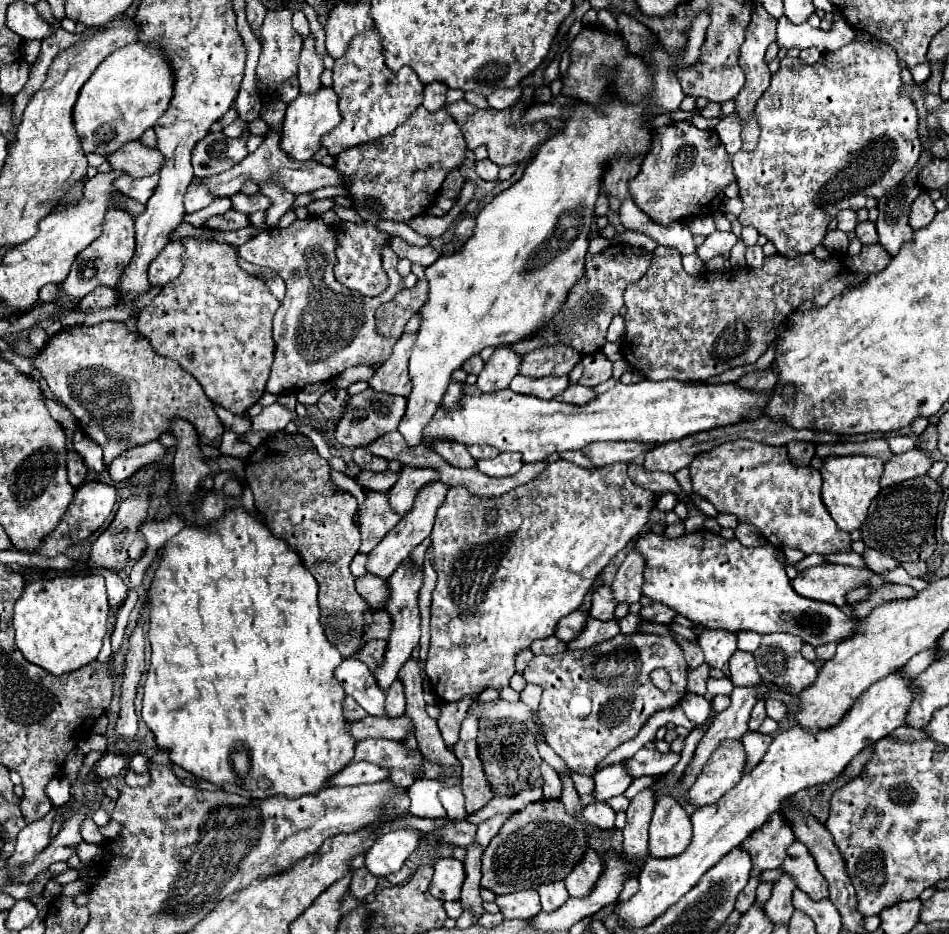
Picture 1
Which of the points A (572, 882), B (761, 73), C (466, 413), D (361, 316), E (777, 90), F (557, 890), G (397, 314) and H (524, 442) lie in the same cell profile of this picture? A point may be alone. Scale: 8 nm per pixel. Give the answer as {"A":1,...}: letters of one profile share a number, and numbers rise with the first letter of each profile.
{"A":1,"B":2,"C":3,"D":4,"E":5,"F":6,"G":7,"H":3}

